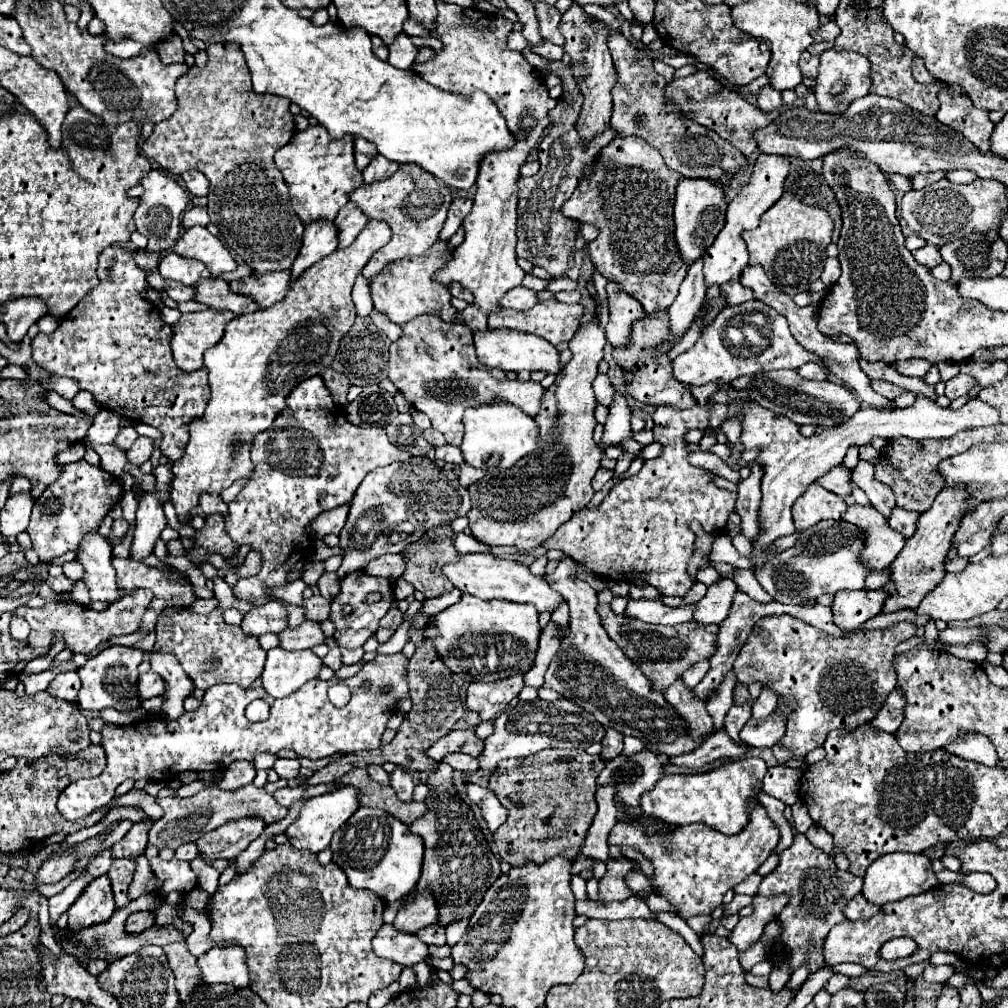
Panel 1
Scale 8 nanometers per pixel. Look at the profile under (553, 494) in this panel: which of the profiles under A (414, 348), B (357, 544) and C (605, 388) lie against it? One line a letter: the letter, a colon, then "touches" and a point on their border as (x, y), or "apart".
A: touches (540, 404)
B: touches (469, 500)
C: touches (593, 389)

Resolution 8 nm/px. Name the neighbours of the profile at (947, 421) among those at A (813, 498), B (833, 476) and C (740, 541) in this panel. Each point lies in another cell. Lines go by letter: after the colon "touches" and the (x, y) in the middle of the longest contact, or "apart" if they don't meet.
A: touches (793, 505)
B: touches (827, 471)
C: touches (751, 549)

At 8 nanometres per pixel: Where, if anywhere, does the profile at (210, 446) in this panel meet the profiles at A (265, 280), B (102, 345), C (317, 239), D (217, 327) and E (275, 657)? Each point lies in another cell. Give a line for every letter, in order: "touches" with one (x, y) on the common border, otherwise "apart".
A: touches (281, 299)
B: touches (196, 416)
C: touches (314, 264)
D: touches (216, 342)
E: apart

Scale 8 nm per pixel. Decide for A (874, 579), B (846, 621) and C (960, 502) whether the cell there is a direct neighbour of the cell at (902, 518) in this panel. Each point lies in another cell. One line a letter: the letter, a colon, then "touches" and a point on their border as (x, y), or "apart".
A: apart
B: apart
C: touches (915, 529)

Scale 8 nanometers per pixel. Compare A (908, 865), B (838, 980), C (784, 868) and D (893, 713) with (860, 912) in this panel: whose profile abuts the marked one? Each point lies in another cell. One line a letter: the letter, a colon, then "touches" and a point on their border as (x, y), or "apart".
A: touches (869, 901)
B: apart
C: touches (847, 903)
D: apart

